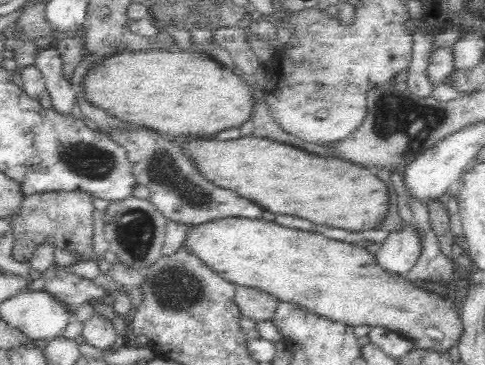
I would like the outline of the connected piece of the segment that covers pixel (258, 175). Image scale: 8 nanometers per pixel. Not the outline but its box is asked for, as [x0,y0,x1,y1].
[184,135,392,232]

